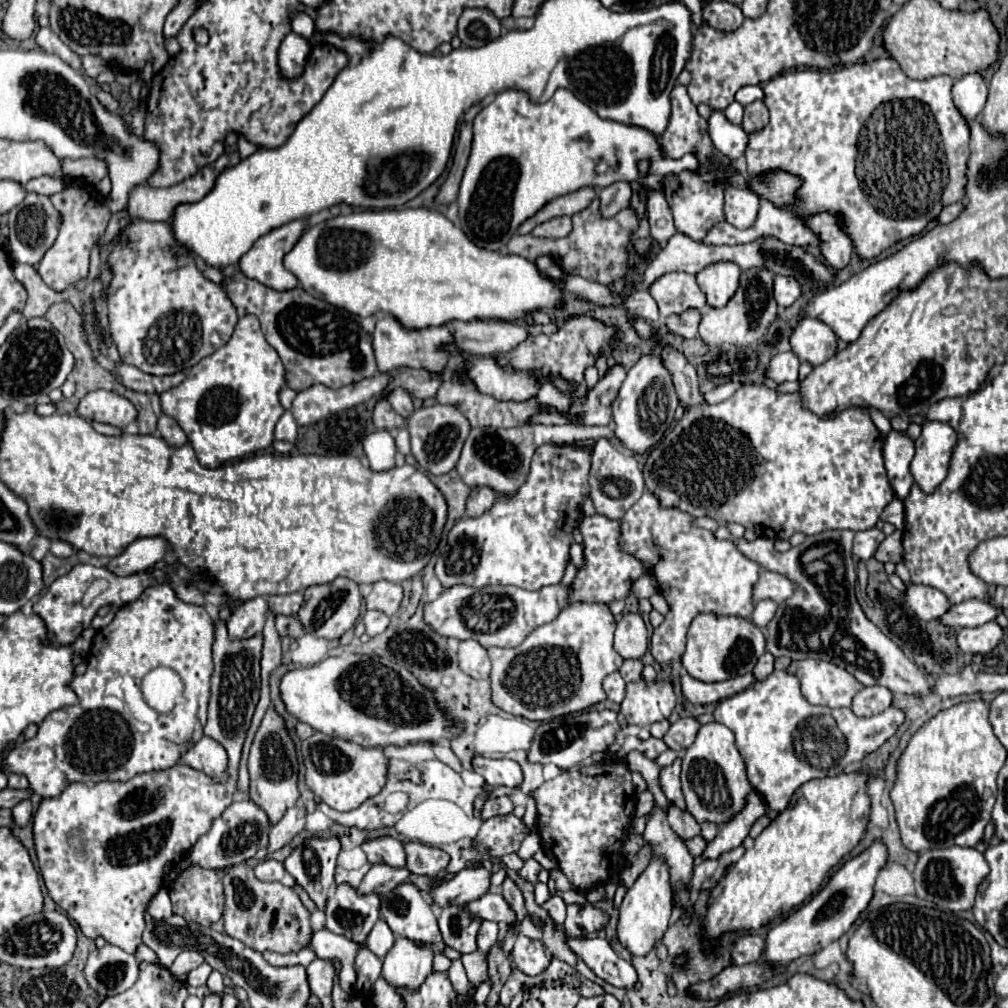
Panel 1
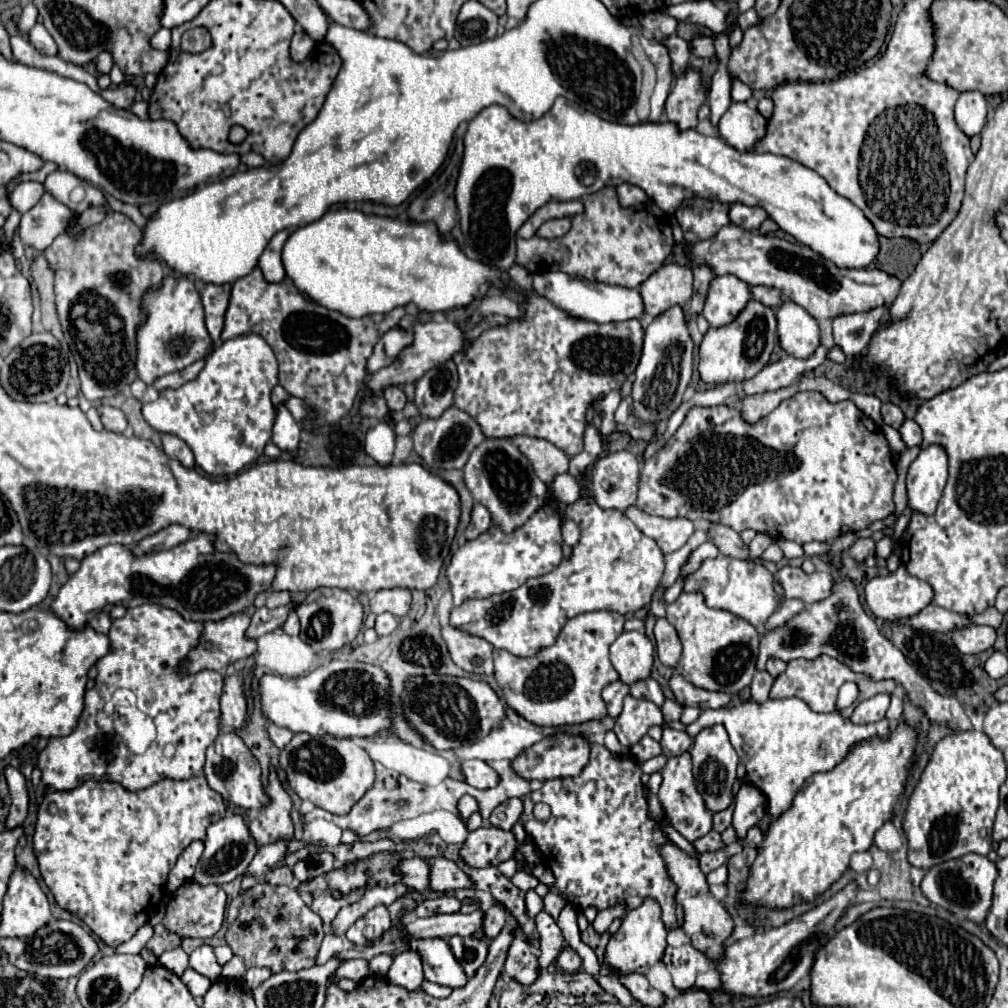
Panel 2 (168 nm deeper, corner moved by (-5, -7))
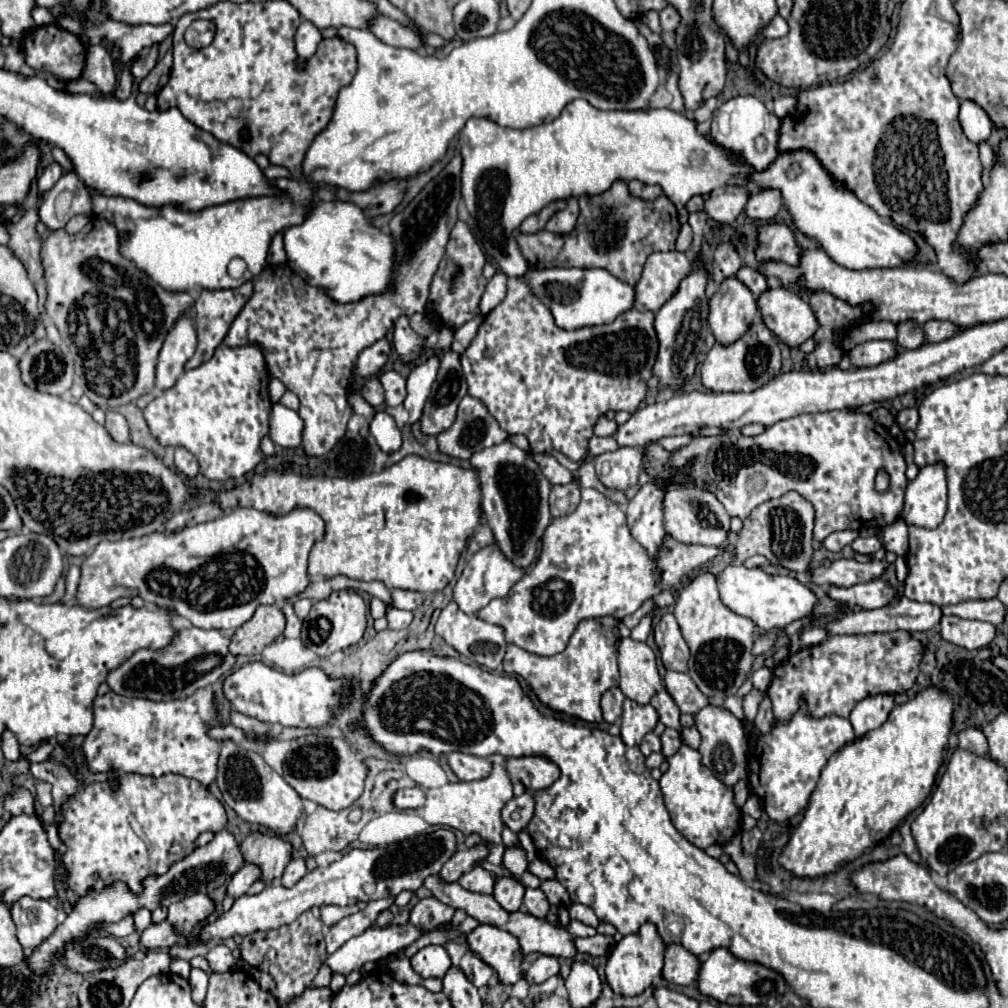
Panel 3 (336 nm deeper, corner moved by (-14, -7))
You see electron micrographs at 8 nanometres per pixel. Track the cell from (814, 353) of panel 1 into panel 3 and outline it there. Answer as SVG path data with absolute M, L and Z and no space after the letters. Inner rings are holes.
M770 288L758 298L764 324L790 348L798 348L818 332L818 318L800 294L786 288Z

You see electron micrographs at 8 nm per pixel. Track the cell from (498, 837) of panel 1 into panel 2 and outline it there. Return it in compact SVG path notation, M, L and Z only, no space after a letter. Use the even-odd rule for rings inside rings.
M483 826L479 830L469 832L467 840L459 850L459 858L473 868L497 866L509 858L517 848L515 836L511 832L503 832L493 826Z

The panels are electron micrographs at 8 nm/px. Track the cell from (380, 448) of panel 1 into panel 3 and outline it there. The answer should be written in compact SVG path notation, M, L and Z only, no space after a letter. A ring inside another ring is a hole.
M378 412L378 414L372 418L370 432L372 432L372 436L376 438L380 450L384 450L386 454L392 454L392 452L400 450L400 446L402 446L402 434L400 434L400 430L396 428L396 422L394 422L394 418L392 418L390 414Z

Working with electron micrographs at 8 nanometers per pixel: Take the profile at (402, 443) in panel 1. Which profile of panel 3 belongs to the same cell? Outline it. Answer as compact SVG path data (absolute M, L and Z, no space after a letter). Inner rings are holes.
M434 356L434 358L428 358L426 362L418 364L408 376L408 382L406 382L408 396L404 400L404 408L410 414L410 424L416 424L422 416L422 408L430 394L430 386L436 380L438 366L440 366L440 360Z

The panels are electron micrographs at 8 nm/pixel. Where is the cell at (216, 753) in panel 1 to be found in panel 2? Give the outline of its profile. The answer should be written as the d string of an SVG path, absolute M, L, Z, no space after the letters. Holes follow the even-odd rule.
M223 730L215 744L207 750L207 762L205 762L205 778L209 786L223 796L223 800L243 808L243 810L261 810L269 804L269 796L265 792L265 786L261 784L261 766L257 758L251 754L251 750L245 746L245 742L229 730Z

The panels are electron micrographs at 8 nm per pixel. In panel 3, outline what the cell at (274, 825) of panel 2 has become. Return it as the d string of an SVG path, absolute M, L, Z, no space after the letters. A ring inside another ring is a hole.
M254 832L242 844L246 864L262 868L262 880L278 882L292 860L292 844L276 832Z

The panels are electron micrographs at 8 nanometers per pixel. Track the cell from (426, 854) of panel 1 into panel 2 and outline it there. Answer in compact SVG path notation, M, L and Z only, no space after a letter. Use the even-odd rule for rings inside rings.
M439 856L427 860L431 866L431 888L439 892L455 892L455 890L473 890L473 880L451 860Z

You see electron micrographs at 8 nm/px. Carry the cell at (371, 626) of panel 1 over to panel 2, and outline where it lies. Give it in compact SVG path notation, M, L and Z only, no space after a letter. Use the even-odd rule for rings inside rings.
M383 612L383 614L379 614L379 616L377 616L375 630L377 630L377 634L379 634L379 636L387 636L387 634L391 634L391 632L397 628L397 624L399 624L399 620L397 620L393 614Z

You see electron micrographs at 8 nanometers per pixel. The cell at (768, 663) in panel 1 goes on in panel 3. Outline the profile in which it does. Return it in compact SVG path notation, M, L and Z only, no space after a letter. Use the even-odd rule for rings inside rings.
M764 692L764 698L760 702L760 708L758 708L758 716L754 720L754 726L760 730L760 732L768 732L768 728L772 728L772 722L774 722L774 714L772 714L772 700L770 696Z

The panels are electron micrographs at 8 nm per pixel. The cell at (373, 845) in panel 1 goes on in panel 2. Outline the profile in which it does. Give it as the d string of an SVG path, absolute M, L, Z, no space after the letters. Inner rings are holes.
M405 858L399 864L399 872L403 876L403 884L409 890L417 892L433 892L429 886L429 864L423 858Z

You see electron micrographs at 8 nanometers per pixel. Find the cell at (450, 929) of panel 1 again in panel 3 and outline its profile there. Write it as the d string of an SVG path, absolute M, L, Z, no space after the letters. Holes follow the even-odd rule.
M466 950L466 954L462 956L460 970L468 976L468 980L476 988L486 986L492 976L492 968L488 968L488 964L484 964L484 960L480 960L480 956L476 956L476 952L472 952L472 950Z

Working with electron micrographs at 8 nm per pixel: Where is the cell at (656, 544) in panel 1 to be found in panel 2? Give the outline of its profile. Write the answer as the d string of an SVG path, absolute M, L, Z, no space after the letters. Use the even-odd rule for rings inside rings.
M717 556L713 560L705 560L701 568L687 576L685 580L687 592L701 592L705 596L705 604L711 608L727 610L755 628L765 624L767 618L779 608L779 598L773 590L773 574L759 562L739 560L731 556Z

